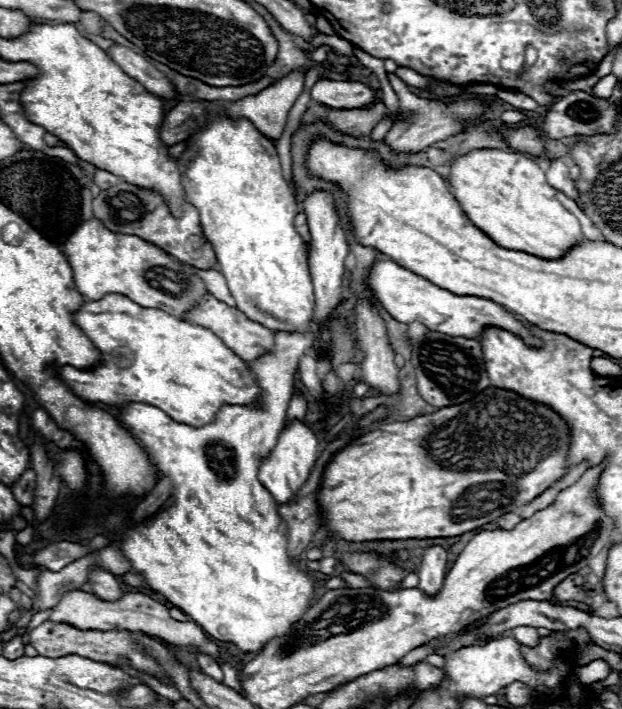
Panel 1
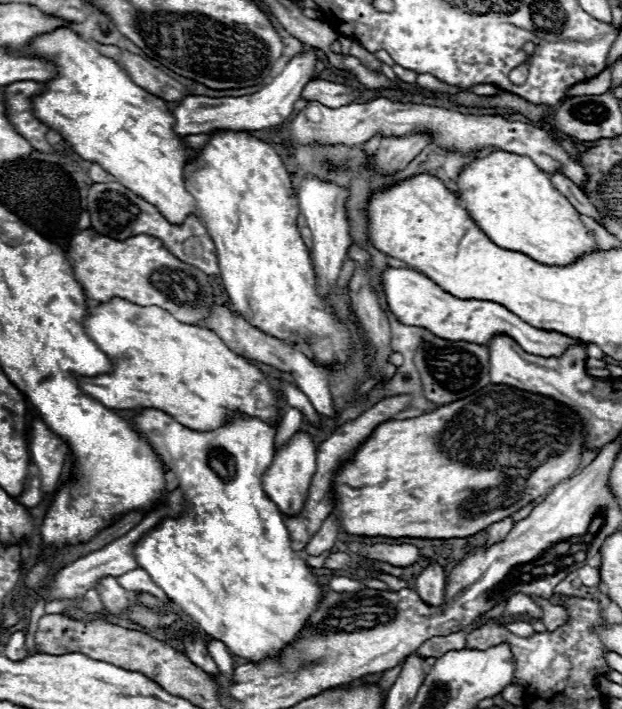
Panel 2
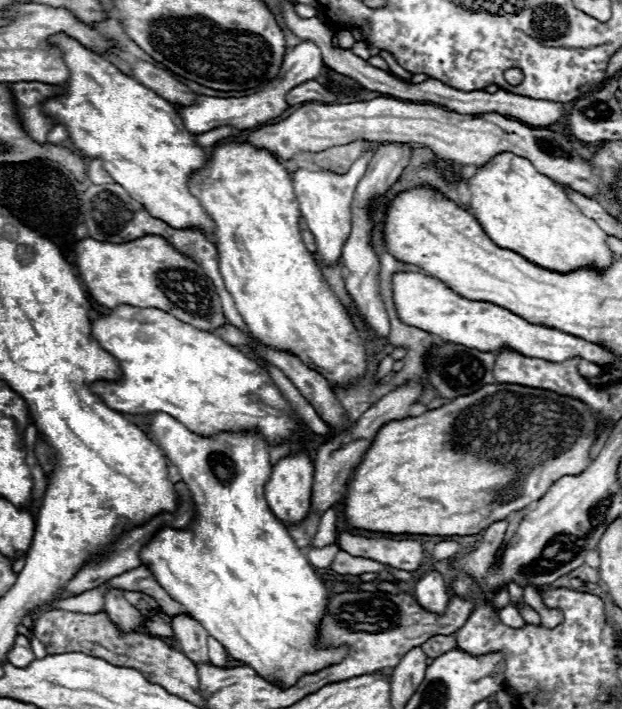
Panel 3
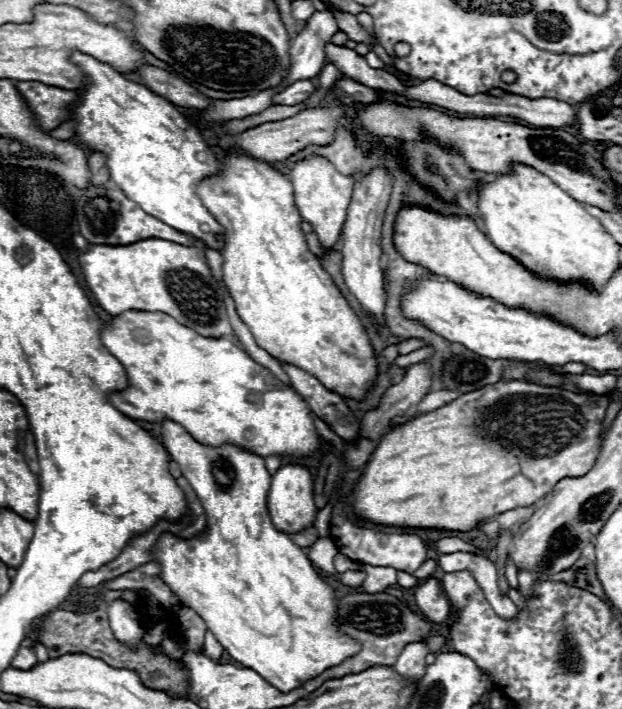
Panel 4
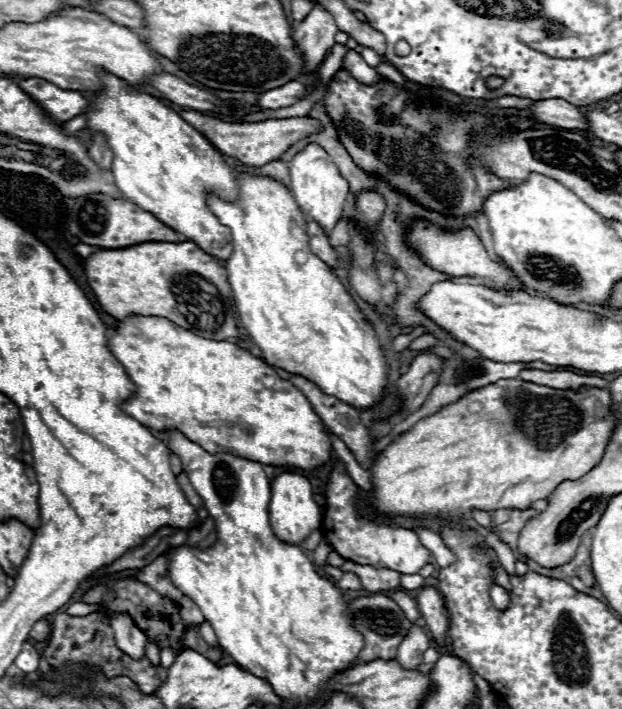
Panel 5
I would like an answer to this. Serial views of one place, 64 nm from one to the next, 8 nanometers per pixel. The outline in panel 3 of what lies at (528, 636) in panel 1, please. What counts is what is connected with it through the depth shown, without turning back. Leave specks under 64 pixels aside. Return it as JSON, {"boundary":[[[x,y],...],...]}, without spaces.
{"boundary":[[[508,604],[508,606],[500,608],[500,610],[498,610],[498,616],[500,616],[500,620],[502,620],[504,624],[514,626],[514,628],[518,628],[518,626],[522,626],[522,624],[524,624],[524,620],[522,620],[520,612],[518,612],[512,604]]]}

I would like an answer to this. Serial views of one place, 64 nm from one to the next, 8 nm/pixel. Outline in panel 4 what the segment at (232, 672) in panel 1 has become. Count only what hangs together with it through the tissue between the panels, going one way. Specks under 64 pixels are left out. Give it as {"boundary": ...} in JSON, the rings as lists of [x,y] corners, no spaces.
{"boundary":[[[206,630],[206,634],[204,634],[204,648],[206,648],[206,656],[210,656],[212,660],[218,660],[220,654],[224,652],[224,648],[220,646],[220,642],[214,638],[214,634],[210,630]]]}

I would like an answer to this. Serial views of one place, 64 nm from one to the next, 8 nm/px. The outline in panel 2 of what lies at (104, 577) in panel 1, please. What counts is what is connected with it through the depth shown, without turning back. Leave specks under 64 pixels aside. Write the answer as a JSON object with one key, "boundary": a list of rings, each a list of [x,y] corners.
{"boundary":[[[114,576],[102,578],[100,584],[96,586],[96,590],[98,590],[98,594],[100,594],[106,610],[110,614],[114,614],[114,616],[120,618],[124,614],[124,610],[128,608],[128,596],[130,596],[130,592],[124,590],[122,586],[118,586],[118,582],[116,582]]]}

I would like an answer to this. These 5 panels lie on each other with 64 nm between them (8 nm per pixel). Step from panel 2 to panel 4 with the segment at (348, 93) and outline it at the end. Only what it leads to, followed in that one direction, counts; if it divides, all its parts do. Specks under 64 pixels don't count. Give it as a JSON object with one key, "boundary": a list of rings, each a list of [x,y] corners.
{"boundary":[[[298,80],[298,82],[286,86],[282,92],[274,94],[272,102],[282,104],[282,106],[294,106],[294,104],[306,100],[314,90],[316,90],[316,86],[310,80]]]}

